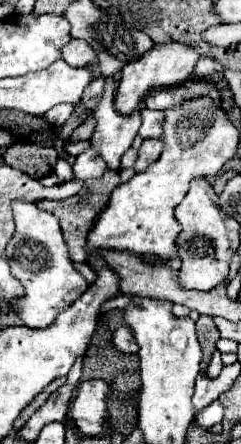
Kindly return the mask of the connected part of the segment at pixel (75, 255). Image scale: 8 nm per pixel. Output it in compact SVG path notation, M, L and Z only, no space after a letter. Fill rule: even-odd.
M106 170L106 174L100 178L100 184L92 182L92 184L86 184L84 190L78 194L78 198L66 198L66 200L40 200L36 202L38 208L42 210L48 210L52 212L58 222L60 222L60 228L62 228L62 236L66 240L66 246L68 246L68 256L70 260L74 262L84 262L86 260L86 250L84 250L84 244L86 244L86 234L90 232L90 226L94 224L94 218L98 216L98 212L104 210L104 206L108 204L108 198L112 194L112 190L120 184L120 178L118 178L118 172L114 170ZM94 196L98 198L98 202L94 200Z

